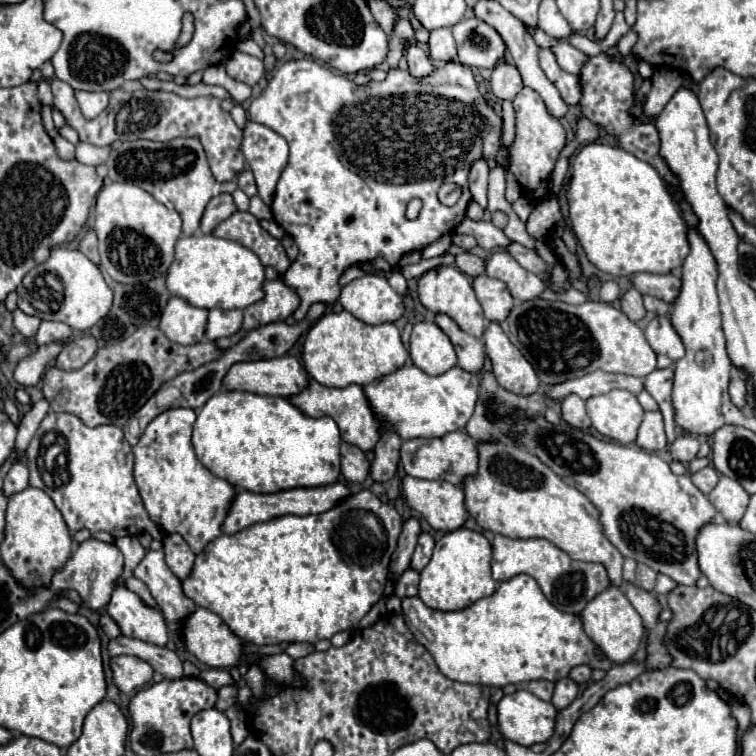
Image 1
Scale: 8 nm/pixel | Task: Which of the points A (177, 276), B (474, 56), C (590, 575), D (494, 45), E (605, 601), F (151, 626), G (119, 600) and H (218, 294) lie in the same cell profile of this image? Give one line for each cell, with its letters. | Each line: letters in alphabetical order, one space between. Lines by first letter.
A H
B D
C
E
F G

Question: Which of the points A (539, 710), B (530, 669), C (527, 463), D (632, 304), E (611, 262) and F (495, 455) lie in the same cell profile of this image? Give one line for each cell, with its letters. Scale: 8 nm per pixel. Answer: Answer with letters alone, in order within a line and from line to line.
A
B
C F
D
E

